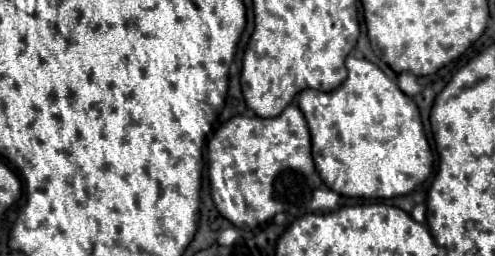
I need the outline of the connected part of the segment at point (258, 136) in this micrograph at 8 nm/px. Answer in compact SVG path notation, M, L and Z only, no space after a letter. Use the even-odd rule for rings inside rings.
M290 103L278 117L268 117L268 119L262 119L262 117L244 117L244 115L236 115L232 119L228 119L226 123L222 123L210 137L208 141L208 179L210 179L210 191L212 191L212 199L214 199L214 205L218 207L220 215L226 217L230 223L234 223L236 227L240 229L256 229L256 225L262 225L266 221L270 221L276 213L282 213L282 211L288 211L290 205L306 205L312 197L312 191L316 189L316 183L312 179L312 175L316 173L314 169L314 163L312 163L312 155L310 155L310 131L308 131L308 125L306 125L306 119L302 115L302 111L298 109L296 103Z

